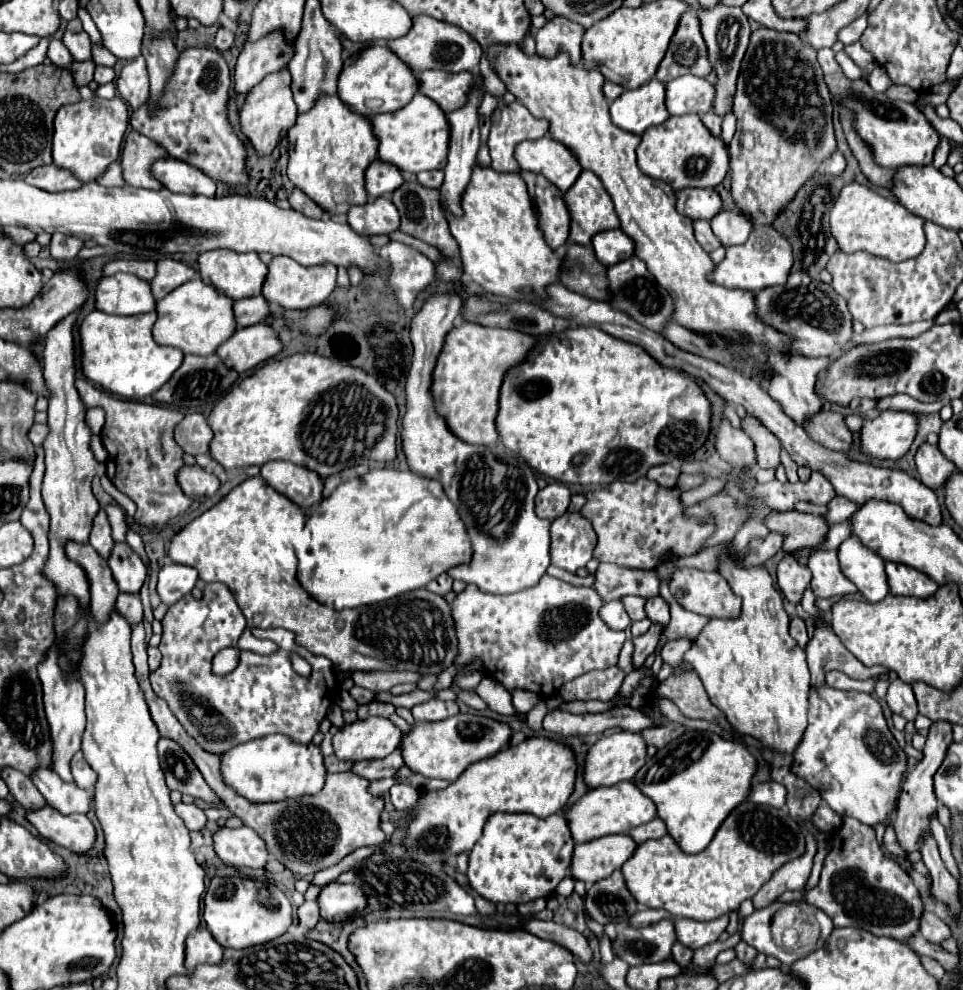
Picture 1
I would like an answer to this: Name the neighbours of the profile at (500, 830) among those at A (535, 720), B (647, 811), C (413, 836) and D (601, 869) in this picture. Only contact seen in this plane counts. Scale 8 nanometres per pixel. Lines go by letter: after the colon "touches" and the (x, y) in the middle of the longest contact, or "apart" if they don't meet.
A: apart
B: touches (568, 828)
C: touches (513, 813)
D: touches (571, 858)

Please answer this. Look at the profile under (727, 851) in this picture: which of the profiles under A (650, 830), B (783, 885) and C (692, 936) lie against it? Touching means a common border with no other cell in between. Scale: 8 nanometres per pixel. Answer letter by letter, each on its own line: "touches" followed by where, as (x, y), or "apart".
A: touches (652, 838)
B: touches (784, 864)
C: touches (699, 920)

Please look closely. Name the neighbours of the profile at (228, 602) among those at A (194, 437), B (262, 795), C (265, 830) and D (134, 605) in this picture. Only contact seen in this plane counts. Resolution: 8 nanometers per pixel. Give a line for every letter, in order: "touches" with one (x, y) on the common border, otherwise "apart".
A: apart
B: touches (265, 736)
C: touches (177, 719)
D: apart

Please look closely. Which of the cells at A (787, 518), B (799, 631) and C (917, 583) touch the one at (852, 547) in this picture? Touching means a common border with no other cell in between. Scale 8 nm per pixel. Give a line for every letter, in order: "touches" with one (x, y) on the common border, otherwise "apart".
A: apart
B: apart
C: touches (887, 577)

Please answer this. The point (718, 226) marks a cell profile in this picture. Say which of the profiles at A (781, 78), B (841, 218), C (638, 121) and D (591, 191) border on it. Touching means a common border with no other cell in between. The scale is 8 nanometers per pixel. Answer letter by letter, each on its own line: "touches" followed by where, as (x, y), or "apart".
A: touches (746, 216)
B: apart
C: apart
D: apart

